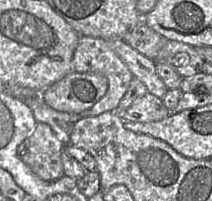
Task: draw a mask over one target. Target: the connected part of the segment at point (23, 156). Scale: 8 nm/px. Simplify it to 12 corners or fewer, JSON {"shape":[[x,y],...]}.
{"shape":[[37,122],[18,157],[45,181],[64,176],[65,145]]}

